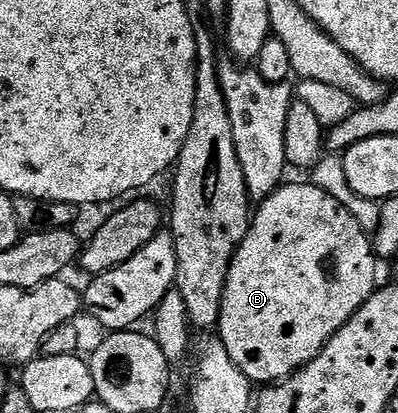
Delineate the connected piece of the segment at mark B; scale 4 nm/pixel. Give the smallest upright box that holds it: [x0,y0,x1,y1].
[219,181,379,384]

